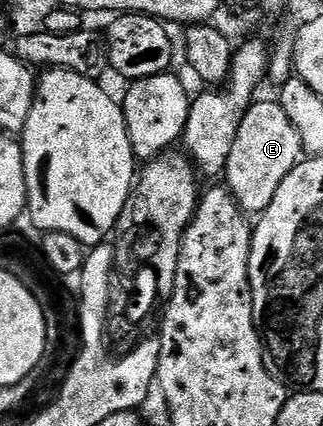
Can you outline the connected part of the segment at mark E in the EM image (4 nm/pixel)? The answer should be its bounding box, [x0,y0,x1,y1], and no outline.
[223,101,303,216]

